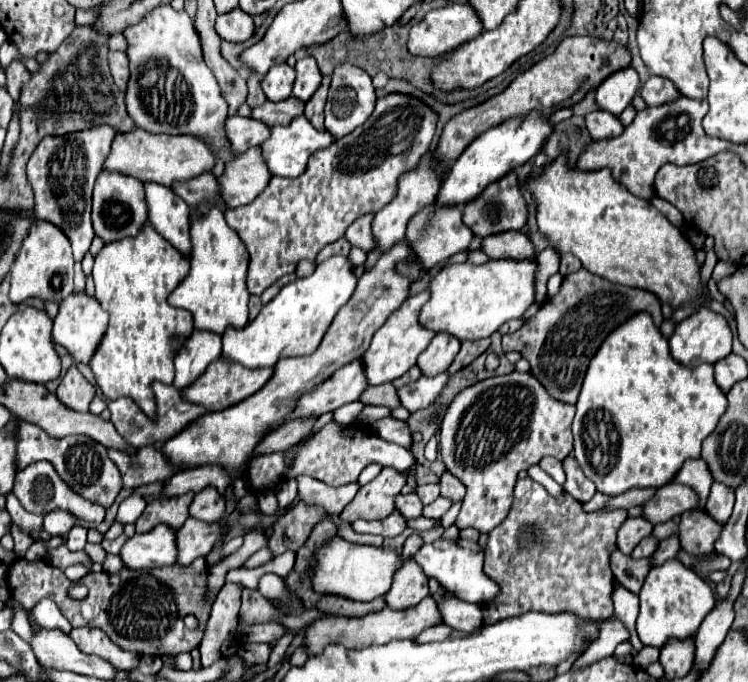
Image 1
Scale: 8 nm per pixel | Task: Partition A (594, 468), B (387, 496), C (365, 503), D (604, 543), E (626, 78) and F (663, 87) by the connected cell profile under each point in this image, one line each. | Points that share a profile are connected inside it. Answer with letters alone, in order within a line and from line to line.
A
B C
D
E
F

